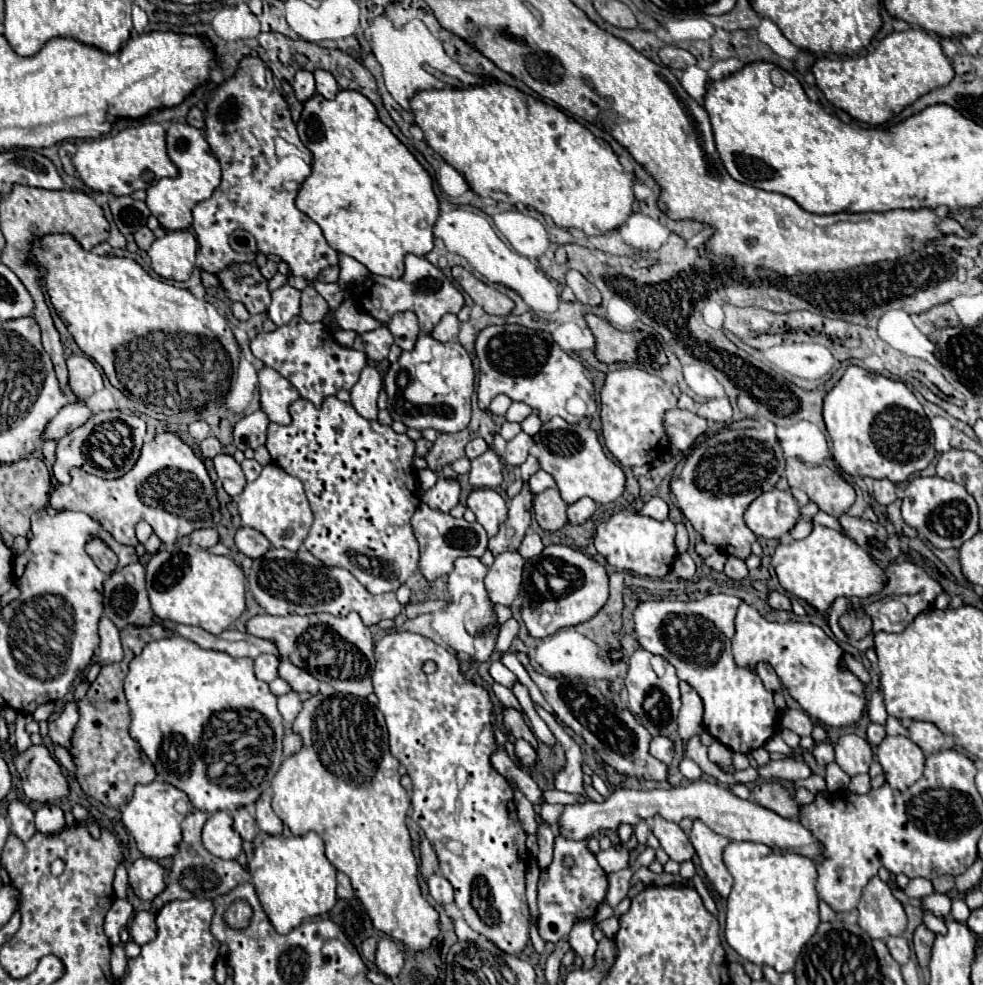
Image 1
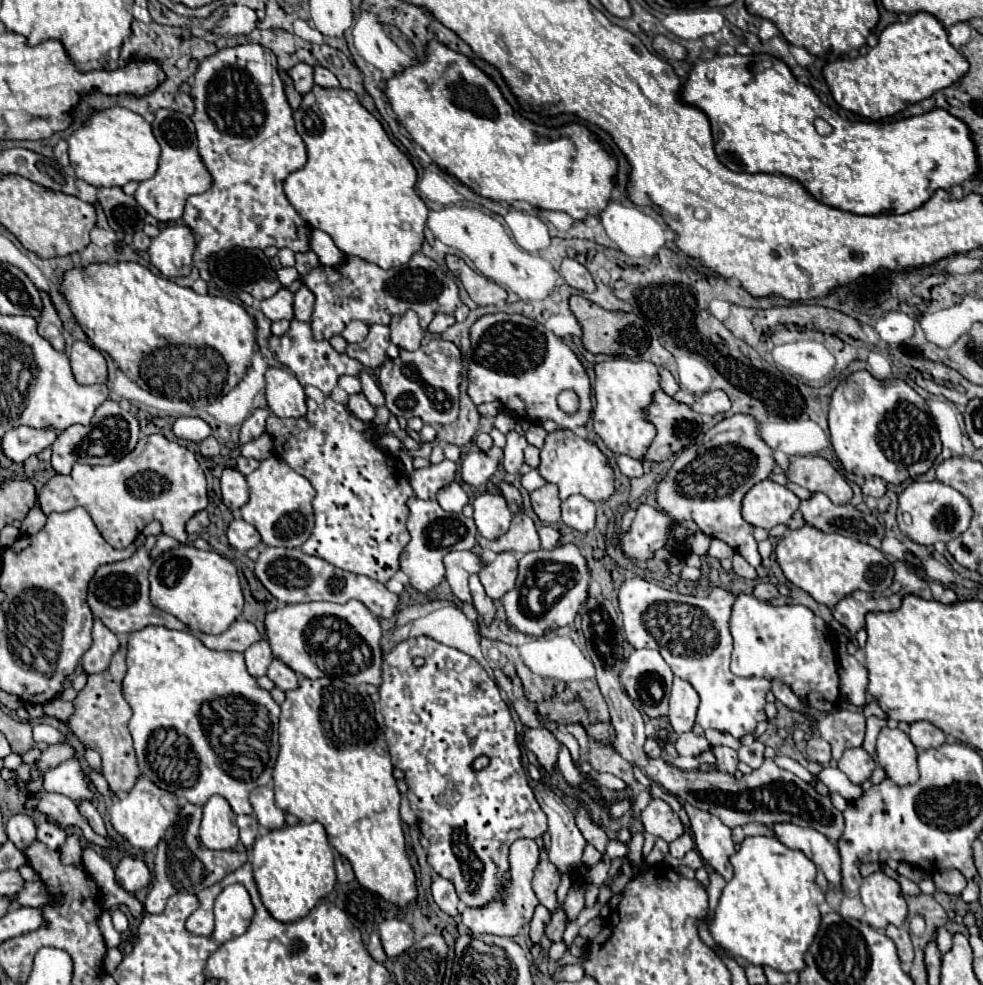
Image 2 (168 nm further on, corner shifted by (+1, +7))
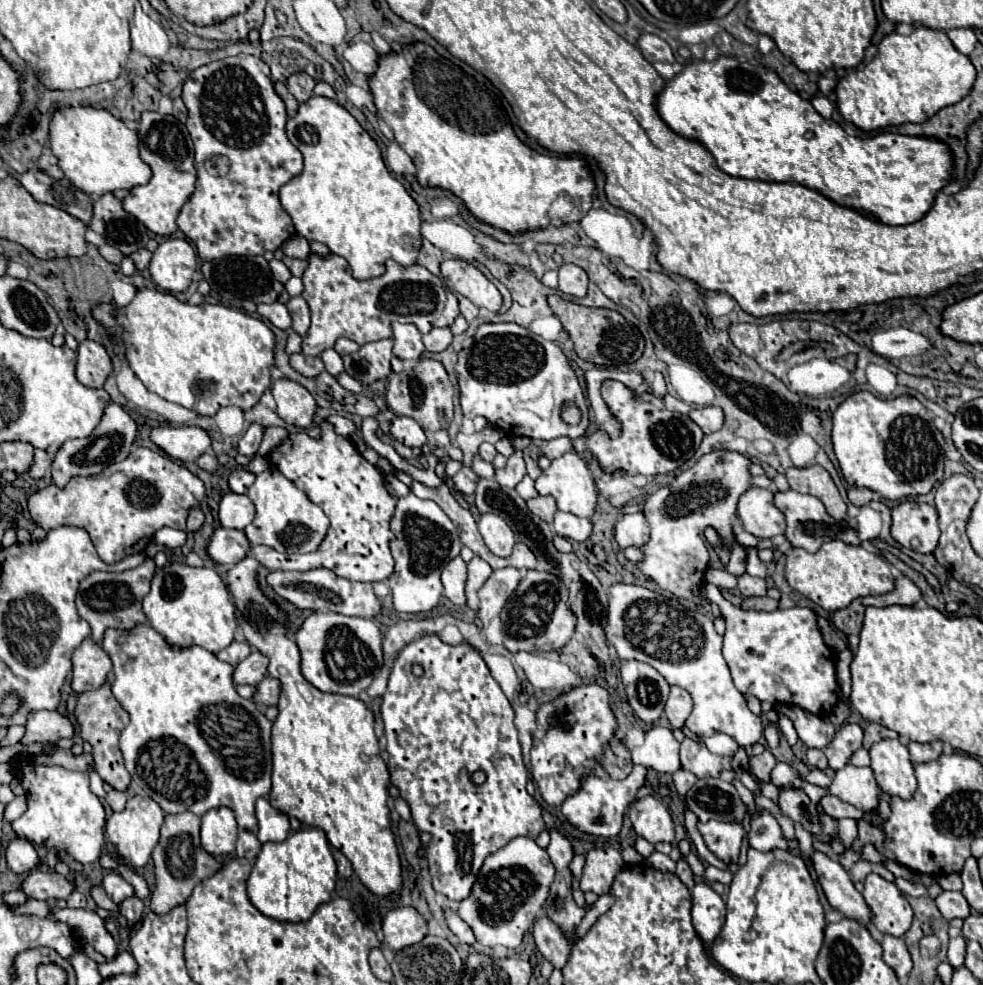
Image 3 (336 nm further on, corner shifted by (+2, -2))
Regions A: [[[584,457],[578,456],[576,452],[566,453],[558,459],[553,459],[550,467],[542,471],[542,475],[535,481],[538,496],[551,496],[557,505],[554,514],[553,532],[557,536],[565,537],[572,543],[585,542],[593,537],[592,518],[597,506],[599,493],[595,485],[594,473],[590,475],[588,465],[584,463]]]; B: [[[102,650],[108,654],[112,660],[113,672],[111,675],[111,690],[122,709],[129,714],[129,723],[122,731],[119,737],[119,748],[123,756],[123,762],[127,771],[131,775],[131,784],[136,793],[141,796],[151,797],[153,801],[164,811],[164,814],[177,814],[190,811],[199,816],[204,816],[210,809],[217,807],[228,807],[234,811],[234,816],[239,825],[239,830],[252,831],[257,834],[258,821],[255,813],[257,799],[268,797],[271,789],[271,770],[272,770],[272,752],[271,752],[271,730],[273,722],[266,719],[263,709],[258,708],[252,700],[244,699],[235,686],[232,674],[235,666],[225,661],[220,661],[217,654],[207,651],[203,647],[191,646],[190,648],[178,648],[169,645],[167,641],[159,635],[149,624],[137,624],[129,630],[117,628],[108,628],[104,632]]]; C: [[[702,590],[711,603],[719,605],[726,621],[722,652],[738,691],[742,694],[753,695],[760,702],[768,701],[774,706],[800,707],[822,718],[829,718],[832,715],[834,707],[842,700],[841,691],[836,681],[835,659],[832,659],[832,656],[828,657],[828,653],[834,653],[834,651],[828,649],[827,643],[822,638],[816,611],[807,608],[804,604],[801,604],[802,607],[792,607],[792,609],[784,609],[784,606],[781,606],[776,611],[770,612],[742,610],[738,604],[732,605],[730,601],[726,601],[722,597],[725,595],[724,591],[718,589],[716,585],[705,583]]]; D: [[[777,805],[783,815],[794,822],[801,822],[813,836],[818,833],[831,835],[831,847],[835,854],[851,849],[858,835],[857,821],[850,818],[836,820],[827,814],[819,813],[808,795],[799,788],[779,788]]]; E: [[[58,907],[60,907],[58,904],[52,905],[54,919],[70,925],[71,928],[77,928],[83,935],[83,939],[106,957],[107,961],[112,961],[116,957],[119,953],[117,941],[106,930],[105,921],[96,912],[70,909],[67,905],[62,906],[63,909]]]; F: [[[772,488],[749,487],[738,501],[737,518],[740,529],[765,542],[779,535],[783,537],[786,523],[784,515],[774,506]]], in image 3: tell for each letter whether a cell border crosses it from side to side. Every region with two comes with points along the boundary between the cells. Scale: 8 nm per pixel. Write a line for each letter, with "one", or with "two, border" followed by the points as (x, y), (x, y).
A: two, border (557, 510), (564, 510), (577, 516), (589, 517), (591, 519)
B: one
C: one
D: two, border (837, 820), (838, 838), (844, 848)
E: one
F: one

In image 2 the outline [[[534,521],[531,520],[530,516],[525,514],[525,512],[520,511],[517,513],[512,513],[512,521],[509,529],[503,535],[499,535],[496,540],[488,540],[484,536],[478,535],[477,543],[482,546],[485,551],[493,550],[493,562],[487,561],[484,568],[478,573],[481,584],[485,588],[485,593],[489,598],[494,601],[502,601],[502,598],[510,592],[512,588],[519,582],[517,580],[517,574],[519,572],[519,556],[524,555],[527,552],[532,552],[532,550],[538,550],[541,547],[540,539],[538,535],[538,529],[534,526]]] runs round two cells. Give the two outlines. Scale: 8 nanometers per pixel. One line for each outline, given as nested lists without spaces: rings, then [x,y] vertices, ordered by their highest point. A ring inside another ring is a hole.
[[[513,512],[511,525],[505,534],[499,535],[496,540],[488,540],[484,536],[478,535],[477,543],[487,552],[493,550],[491,554],[511,551],[522,556],[541,547],[538,529],[533,523],[534,521],[525,512]]]
[[[506,551],[493,554],[492,557],[495,560],[487,561],[478,576],[487,596],[494,601],[502,601],[505,594],[519,582],[519,556],[516,552]]]

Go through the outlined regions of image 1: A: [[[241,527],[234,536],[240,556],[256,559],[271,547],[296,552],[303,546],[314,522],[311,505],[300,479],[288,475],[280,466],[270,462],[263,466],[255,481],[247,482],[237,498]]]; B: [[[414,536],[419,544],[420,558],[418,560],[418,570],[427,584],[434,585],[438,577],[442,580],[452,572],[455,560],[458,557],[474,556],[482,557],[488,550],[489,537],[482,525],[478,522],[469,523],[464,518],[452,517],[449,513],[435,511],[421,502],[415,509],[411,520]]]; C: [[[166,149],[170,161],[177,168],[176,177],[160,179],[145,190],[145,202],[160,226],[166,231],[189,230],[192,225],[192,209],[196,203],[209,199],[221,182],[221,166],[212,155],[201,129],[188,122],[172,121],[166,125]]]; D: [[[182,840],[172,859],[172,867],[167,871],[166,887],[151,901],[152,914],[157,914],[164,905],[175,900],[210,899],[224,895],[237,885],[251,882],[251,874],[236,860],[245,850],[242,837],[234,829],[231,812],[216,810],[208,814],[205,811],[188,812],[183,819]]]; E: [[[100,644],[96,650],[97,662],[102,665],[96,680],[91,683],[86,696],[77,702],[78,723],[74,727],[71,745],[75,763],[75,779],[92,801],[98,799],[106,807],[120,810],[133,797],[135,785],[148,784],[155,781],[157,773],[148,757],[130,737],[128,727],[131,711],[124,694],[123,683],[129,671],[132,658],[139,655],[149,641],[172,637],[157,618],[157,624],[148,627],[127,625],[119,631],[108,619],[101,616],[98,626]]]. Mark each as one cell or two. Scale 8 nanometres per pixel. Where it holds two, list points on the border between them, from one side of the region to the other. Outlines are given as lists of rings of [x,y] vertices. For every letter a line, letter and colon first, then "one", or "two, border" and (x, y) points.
A: two, border (242, 525), (255, 528), (271, 546)
B: one
C: one
D: two, border (209, 814), (200, 830), (201, 843), (216, 856), (235, 860)
E: two, border (121, 632), (119, 639), (123, 652), (122, 659), (118, 662), (102, 666)

